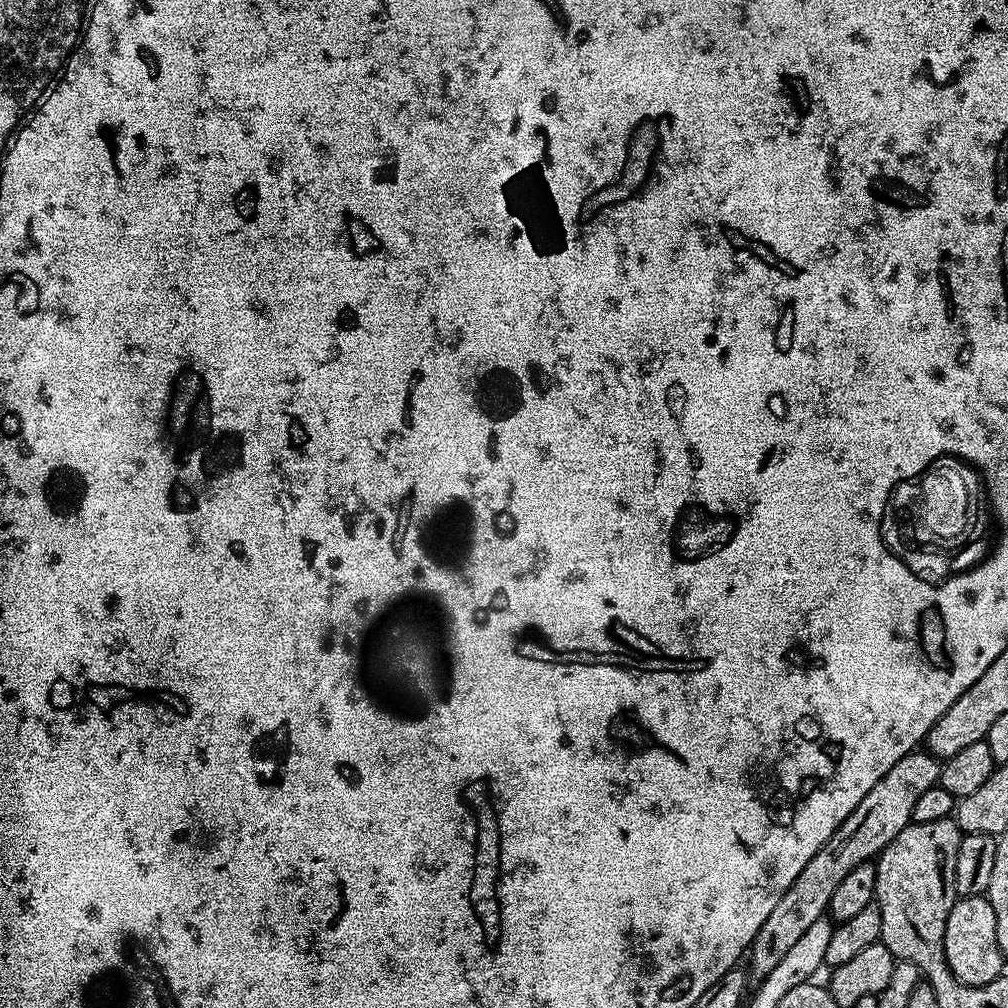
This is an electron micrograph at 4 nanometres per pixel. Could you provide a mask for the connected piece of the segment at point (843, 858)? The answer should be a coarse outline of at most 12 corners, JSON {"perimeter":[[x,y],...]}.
{"perimeter":[[941,761],[894,762],[802,866],[753,938],[747,971],[767,978],[822,919],[854,866],[912,823]]}

